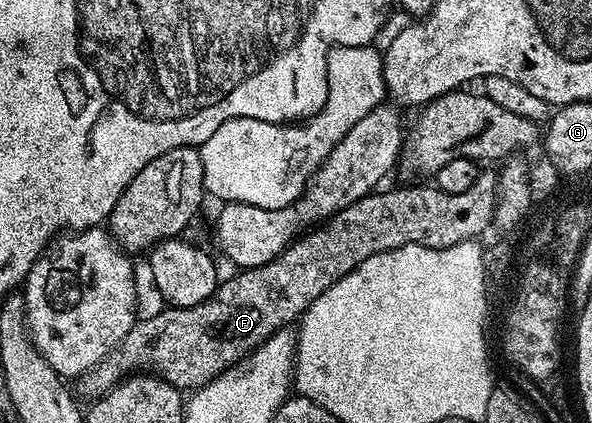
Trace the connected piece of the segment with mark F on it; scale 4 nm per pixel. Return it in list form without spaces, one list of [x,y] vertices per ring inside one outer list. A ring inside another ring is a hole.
[[[479,171],[478,177],[472,182],[472,186],[468,186],[468,190],[464,190],[464,194],[441,192],[437,186],[406,187],[410,188],[394,188],[391,192],[375,190],[369,196],[360,198],[352,206],[329,217],[324,226],[315,227],[301,238],[295,239],[290,247],[281,252],[272,262],[259,268],[239,271],[234,274],[238,276],[230,276],[227,280],[225,277],[219,283],[217,290],[202,304],[183,308],[166,306],[163,307],[163,312],[158,312],[147,320],[135,319],[132,330],[124,334],[122,341],[95,368],[90,368],[83,376],[77,377],[76,384],[79,392],[77,395],[90,396],[89,398],[107,396],[127,376],[145,372],[167,380],[172,387],[179,390],[200,389],[205,384],[211,384],[221,372],[249,356],[272,333],[293,325],[293,320],[297,316],[299,319],[310,307],[312,301],[320,298],[320,294],[324,294],[328,286],[347,276],[353,268],[358,268],[360,262],[381,252],[396,250],[409,244],[424,247],[432,244],[435,248],[456,246],[465,240],[481,237],[481,232],[486,227],[488,229],[491,227],[494,219],[494,197],[498,195],[498,182],[493,171]]]

